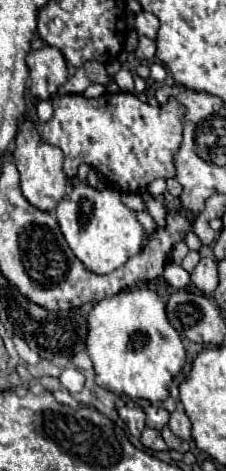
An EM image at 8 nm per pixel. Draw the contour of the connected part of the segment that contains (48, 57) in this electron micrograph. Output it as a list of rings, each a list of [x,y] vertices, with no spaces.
[[[44,47],[40,51],[30,51],[26,57],[28,65],[28,89],[38,99],[50,99],[54,91],[68,77],[66,61],[62,53],[54,47]]]

